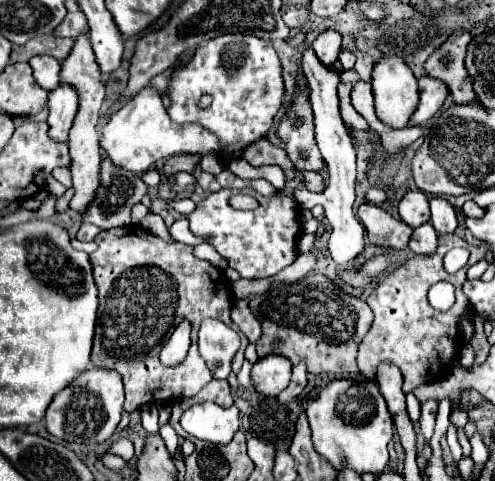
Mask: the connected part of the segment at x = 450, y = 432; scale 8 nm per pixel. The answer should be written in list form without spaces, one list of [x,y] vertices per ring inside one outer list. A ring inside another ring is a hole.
[[[449,425],[446,433],[446,438],[452,458],[457,463],[459,459],[463,456],[463,452],[458,441],[457,429],[454,425]]]

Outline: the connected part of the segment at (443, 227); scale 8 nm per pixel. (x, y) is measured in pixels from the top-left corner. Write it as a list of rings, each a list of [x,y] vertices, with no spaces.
[[[431,197],[431,225],[439,235],[453,233],[457,229],[457,213],[453,205],[447,199],[441,197]]]

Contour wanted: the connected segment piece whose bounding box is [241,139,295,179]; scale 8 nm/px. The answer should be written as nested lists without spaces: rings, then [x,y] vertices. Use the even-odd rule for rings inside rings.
[[[259,139],[255,143],[251,143],[245,151],[245,155],[241,155],[245,161],[249,161],[253,167],[261,167],[261,165],[279,165],[284,171],[286,179],[294,177],[294,167],[285,151],[281,151],[281,147],[273,145],[267,139]]]

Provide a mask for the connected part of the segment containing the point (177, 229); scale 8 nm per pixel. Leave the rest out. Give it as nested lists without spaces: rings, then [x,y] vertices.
[[[187,218],[175,221],[170,227],[169,232],[176,241],[192,246],[206,243],[209,240],[209,237],[202,237],[202,242],[197,242],[195,235],[189,230],[189,222]]]

